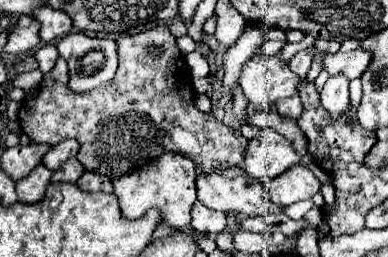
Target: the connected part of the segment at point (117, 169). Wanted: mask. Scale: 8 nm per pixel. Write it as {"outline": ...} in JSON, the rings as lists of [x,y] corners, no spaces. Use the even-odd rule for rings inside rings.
{"outline":[[[165,23],[136,35],[121,34],[117,51],[119,69],[113,81],[89,93],[73,93],[69,89],[69,69],[65,59],[59,57],[53,71],[45,75],[39,93],[21,103],[19,119],[23,133],[35,143],[47,145],[77,139],[81,143],[77,153],[81,165],[111,179],[149,165],[165,151],[189,157],[199,173],[215,173],[243,161],[247,139],[217,123],[211,113],[201,113],[195,107],[189,67]],[[151,43],[163,45],[165,55],[153,59],[147,53]]]}

